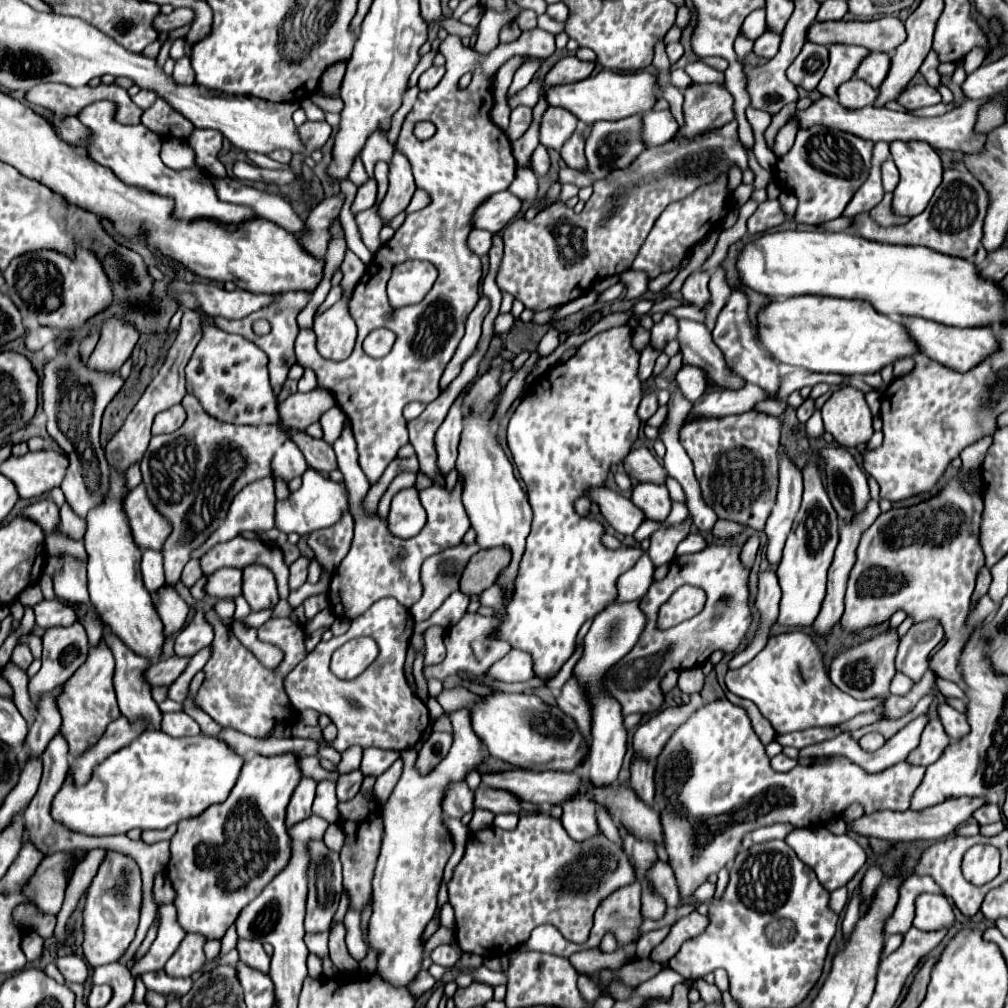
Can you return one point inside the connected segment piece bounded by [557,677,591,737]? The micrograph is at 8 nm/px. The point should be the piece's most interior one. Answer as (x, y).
(572, 701)

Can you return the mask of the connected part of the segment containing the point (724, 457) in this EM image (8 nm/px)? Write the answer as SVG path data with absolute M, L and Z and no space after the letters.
M755 411L685 423L681 443L695 465L701 495L719 519L751 525L759 533L763 531L777 495L779 429L781 417Z

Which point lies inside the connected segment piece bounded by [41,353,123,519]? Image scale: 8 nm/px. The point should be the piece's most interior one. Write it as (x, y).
(74, 398)

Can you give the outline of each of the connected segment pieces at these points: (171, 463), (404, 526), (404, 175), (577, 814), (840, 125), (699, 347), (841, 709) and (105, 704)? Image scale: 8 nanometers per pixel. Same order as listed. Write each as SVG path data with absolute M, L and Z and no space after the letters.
M185 395L181 405L187 411L185 423L171 435L153 437L141 461L141 475L147 495L153 507L173 525L173 531L161 549L165 579L169 585L179 581L191 553L199 549L225 521L233 497L245 485L271 475L271 457L287 439L287 433L275 425L237 427L223 423L221 427L217 419L203 411L201 403L193 395Z
M403 489L391 501L391 511L387 519L387 527L397 537L417 535L425 525L425 509L419 503L417 489Z
M395 149L389 161L389 191L379 205L381 219L391 219L393 215L401 213L409 205L413 193L415 181L411 175L409 161L405 159L405 155L401 155L401 151Z
M585 793L565 801L561 823L569 837L575 841L587 841L601 835L601 829L597 827L597 809Z
M821 97L819 101L815 101L809 109L805 111L795 111L795 117L799 117L799 127L813 127L813 125L825 125L831 129L839 129L839 131L847 131L853 133L857 137L869 139L869 141L925 141L929 143L933 149L951 149L951 151L961 151L961 153L981 153L985 147L985 139L987 133L979 133L975 129L977 125L977 115L979 109L987 103L989 99L979 99L979 101L965 101L961 107L953 109L951 113L945 113L941 117L915 117L909 113L897 113L897 111L889 111L889 109L877 109L877 107L861 107L861 109L845 109L839 105L839 101L829 99L829 97Z
M679 319L679 335L677 335L683 351L683 359L689 365L697 365L709 373L709 377L723 389L739 391L745 385L745 379L729 371L721 349L713 343L711 331L703 323Z
M787 631L769 637L765 649L741 669L731 669L725 677L731 693L753 701L773 729L781 733L803 731L809 727L835 727L859 713L869 713L885 703L881 699L853 699L829 679L825 655L807 631Z
M101 639L99 645L89 649L87 661L63 683L65 691L61 691L61 695L57 697L57 707L63 717L61 731L69 741L69 753L73 757L85 751L89 745L97 743L105 727L113 719L121 717L119 707L117 707L115 689L113 689L113 673L115 673L113 653L109 651L109 645L105 643L105 639Z

